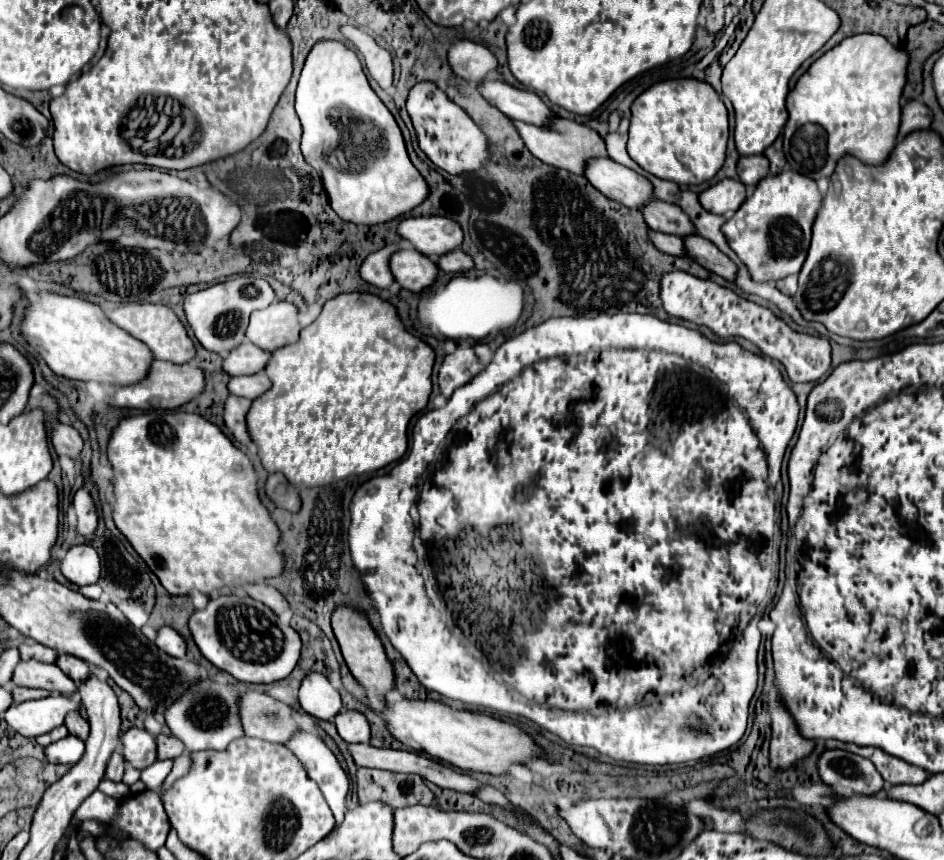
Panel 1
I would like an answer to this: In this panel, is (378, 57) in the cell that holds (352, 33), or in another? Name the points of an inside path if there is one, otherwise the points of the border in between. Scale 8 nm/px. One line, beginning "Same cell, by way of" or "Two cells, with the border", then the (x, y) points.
Same cell, by way of (370, 49)

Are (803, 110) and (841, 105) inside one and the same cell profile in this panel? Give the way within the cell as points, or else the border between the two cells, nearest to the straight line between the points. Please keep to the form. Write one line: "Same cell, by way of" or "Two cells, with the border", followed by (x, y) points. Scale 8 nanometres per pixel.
Same cell, by way of (805, 106)

